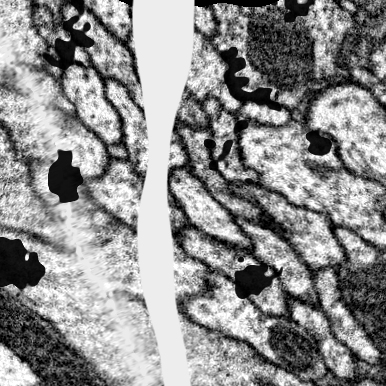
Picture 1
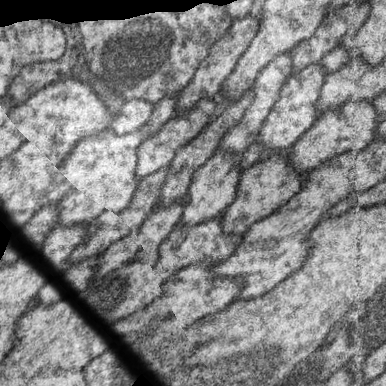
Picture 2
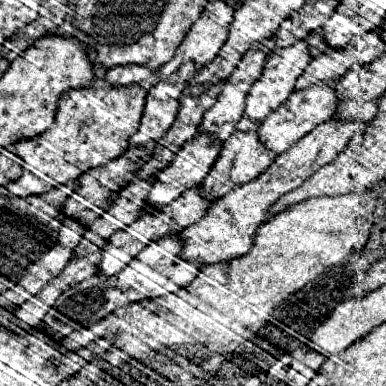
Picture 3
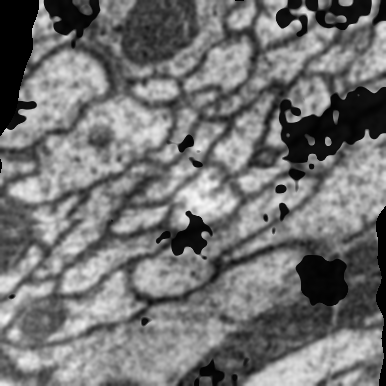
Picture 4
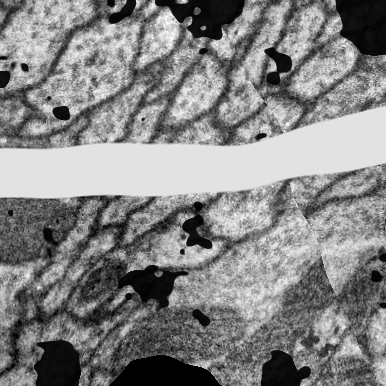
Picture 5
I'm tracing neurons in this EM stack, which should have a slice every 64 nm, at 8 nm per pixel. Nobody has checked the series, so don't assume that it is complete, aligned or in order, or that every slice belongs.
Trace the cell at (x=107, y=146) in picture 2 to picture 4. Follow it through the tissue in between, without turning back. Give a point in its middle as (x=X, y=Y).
(x=109, y=136)

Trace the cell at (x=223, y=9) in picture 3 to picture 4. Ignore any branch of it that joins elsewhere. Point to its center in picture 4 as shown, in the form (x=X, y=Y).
(x=225, y=66)

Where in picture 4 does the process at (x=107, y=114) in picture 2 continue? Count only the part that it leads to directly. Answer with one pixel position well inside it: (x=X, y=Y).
(x=52, y=98)

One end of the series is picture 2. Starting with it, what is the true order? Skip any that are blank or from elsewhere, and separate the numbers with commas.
2, 5, 3, 1, 4

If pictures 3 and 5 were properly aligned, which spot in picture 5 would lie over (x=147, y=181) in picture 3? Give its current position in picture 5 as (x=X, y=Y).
(x=149, y=111)

